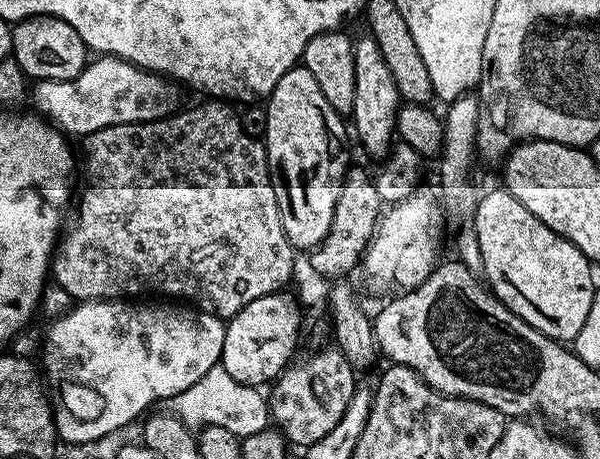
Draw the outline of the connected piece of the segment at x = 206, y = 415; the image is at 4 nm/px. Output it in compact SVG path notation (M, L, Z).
M220 363L195 382L189 389L175 394L167 401L168 408L185 421L187 427L202 429L207 426L225 427L239 439L266 430L271 423L270 406L266 396L258 388L241 385L225 372Z

